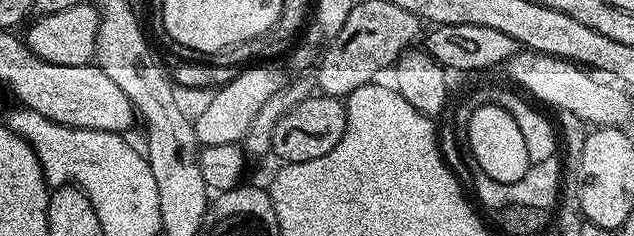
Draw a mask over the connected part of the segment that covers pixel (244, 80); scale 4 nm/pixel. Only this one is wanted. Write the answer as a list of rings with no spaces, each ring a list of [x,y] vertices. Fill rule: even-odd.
[[[260,63],[255,67],[241,68],[229,85],[223,85],[209,96],[212,98],[209,99],[208,106],[194,117],[196,139],[201,146],[235,145],[243,142],[255,115],[265,106],[266,101],[286,84],[283,72],[275,73],[264,65],[267,64]]]

